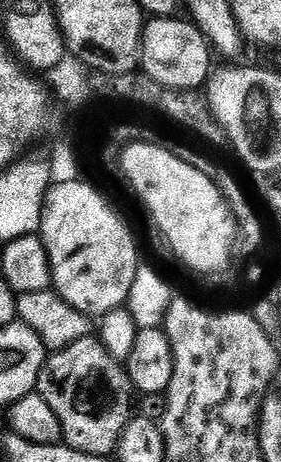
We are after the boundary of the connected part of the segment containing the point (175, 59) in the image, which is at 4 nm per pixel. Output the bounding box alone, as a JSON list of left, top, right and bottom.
[140,16,211,91]

